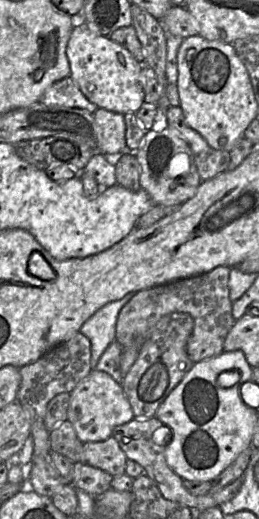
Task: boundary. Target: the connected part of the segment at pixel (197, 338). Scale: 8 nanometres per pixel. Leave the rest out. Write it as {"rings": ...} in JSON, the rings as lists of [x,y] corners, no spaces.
{"rings":[[[218,266],[207,273],[136,292],[119,312],[116,323],[115,340],[122,346],[122,348],[133,344],[135,347],[138,347],[141,350],[141,347],[143,346],[147,337],[150,335],[152,328],[163,316],[174,312],[184,312],[190,314],[194,320],[193,331],[187,341],[186,346],[186,351],[189,358],[196,363],[202,361],[203,359],[219,355],[223,352],[223,345],[226,336],[236,322],[232,314],[233,302],[229,298],[229,274],[231,268],[233,267]]]}

